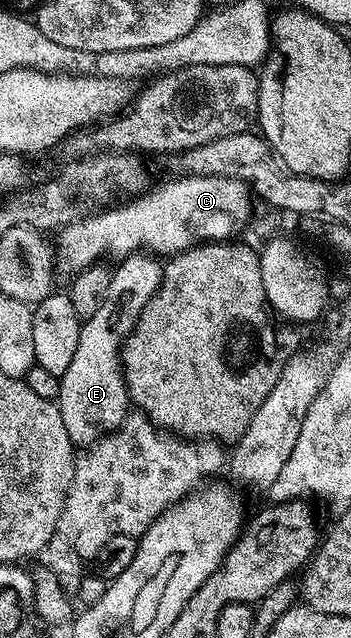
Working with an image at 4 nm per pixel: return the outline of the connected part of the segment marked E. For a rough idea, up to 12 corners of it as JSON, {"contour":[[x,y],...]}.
{"contour":[[150,254],[113,269],[56,401],[75,446],[126,421],[120,351],[162,281]]}

